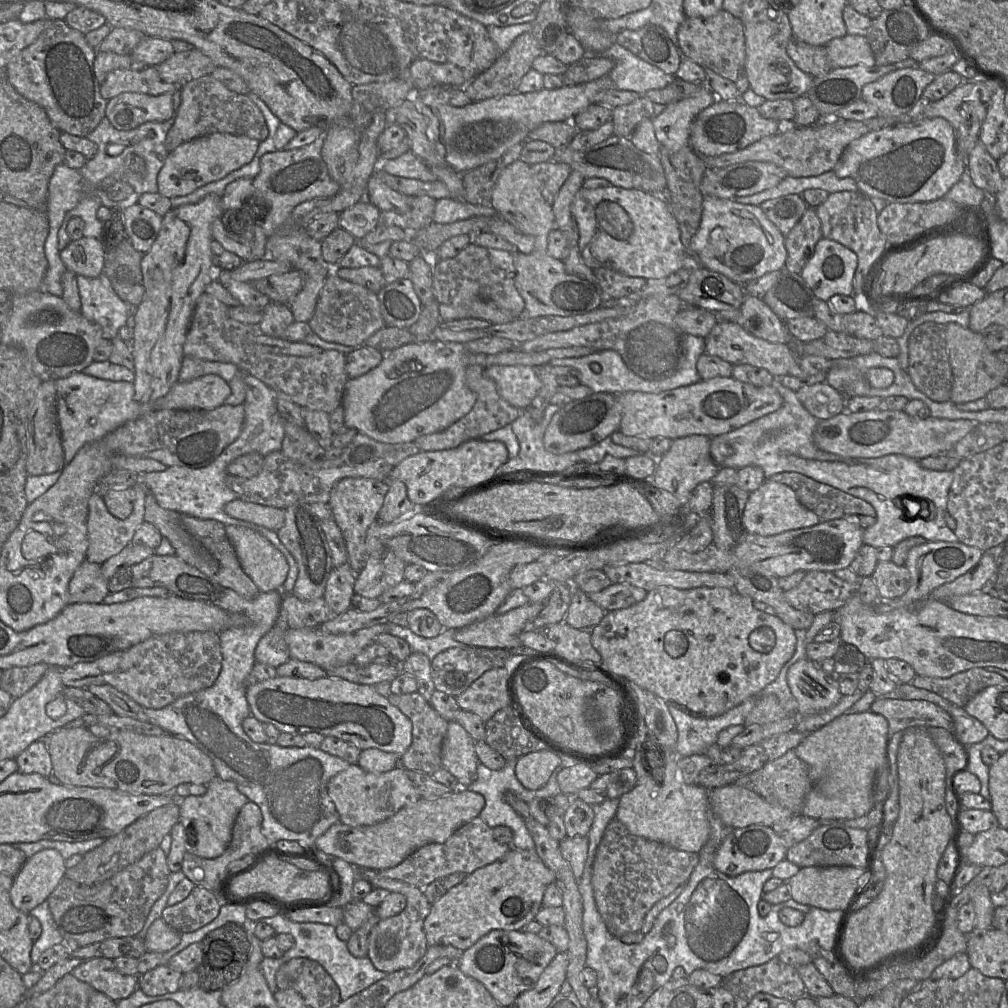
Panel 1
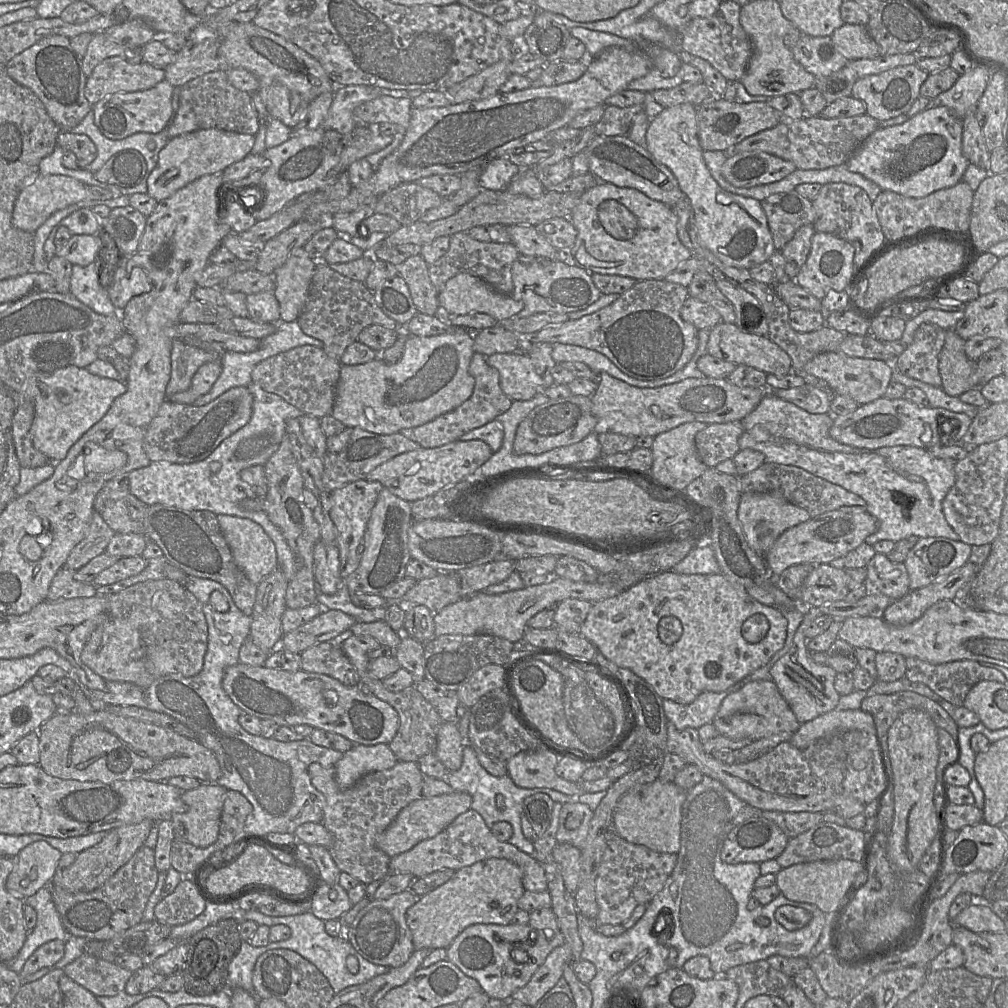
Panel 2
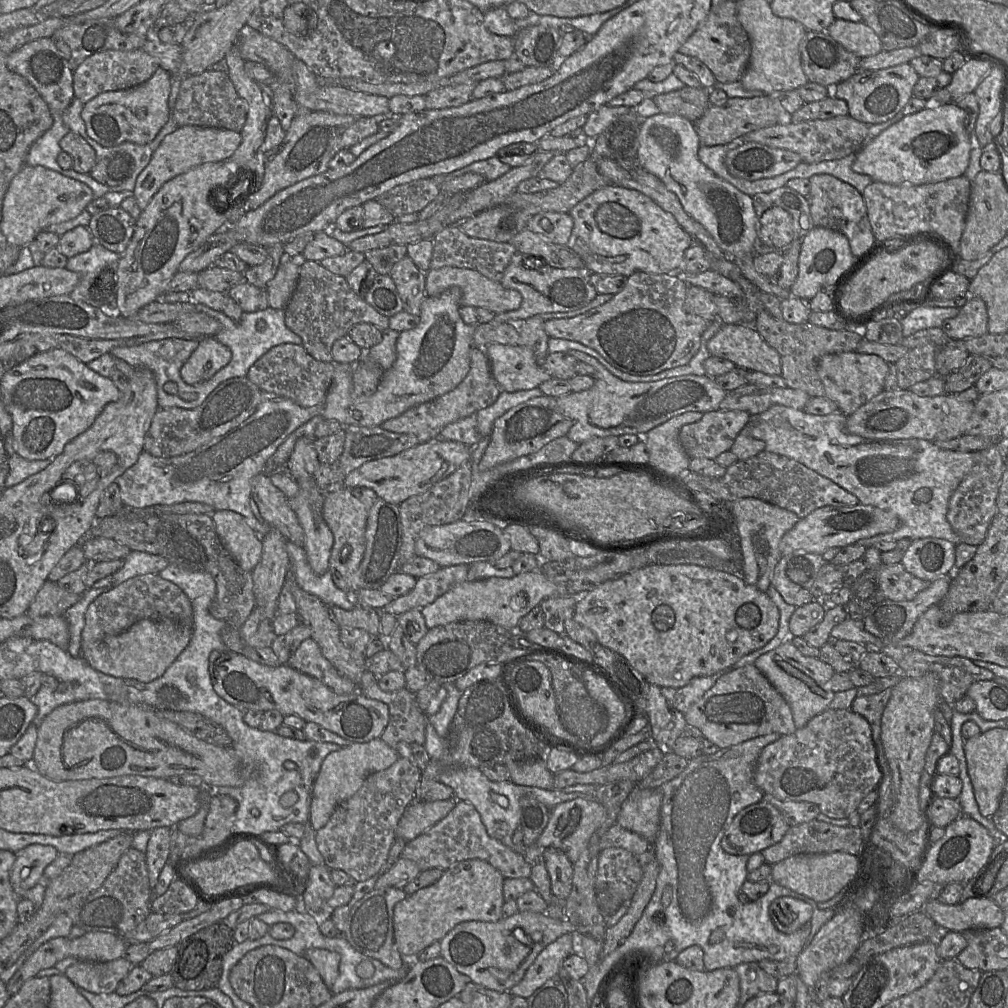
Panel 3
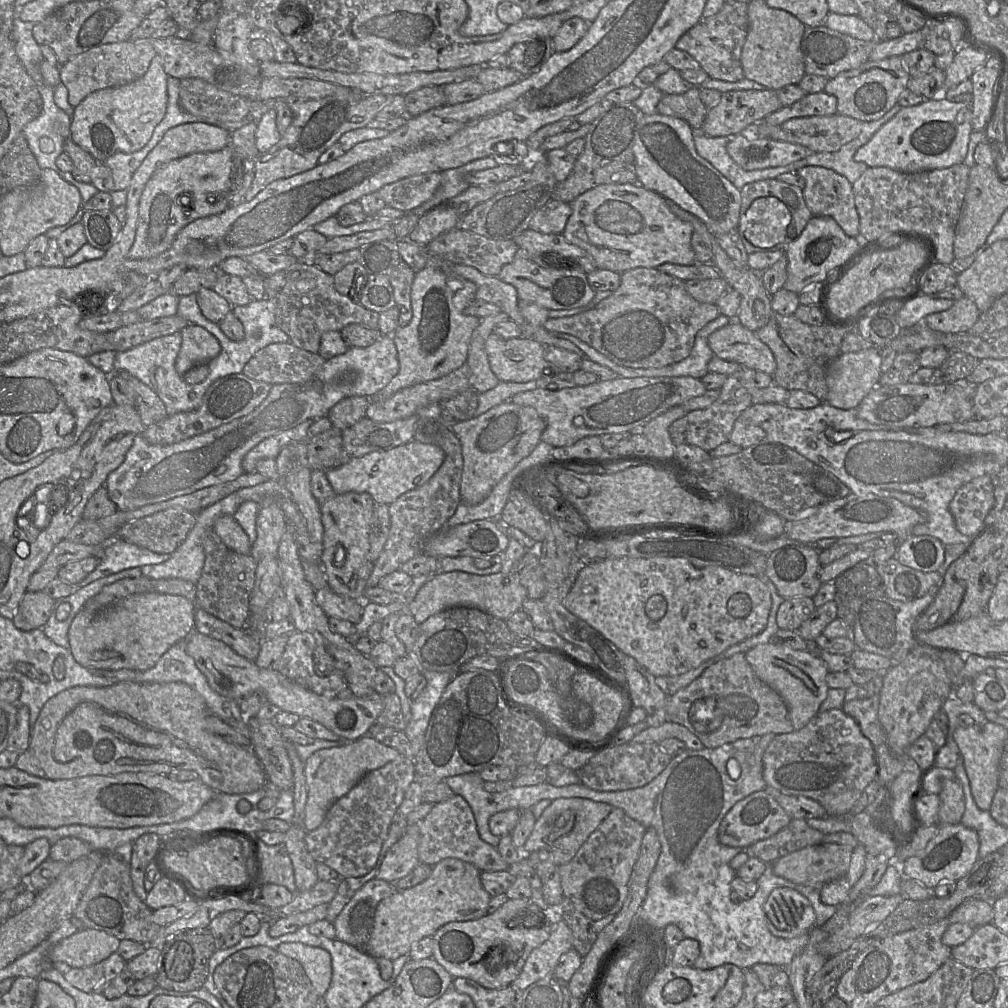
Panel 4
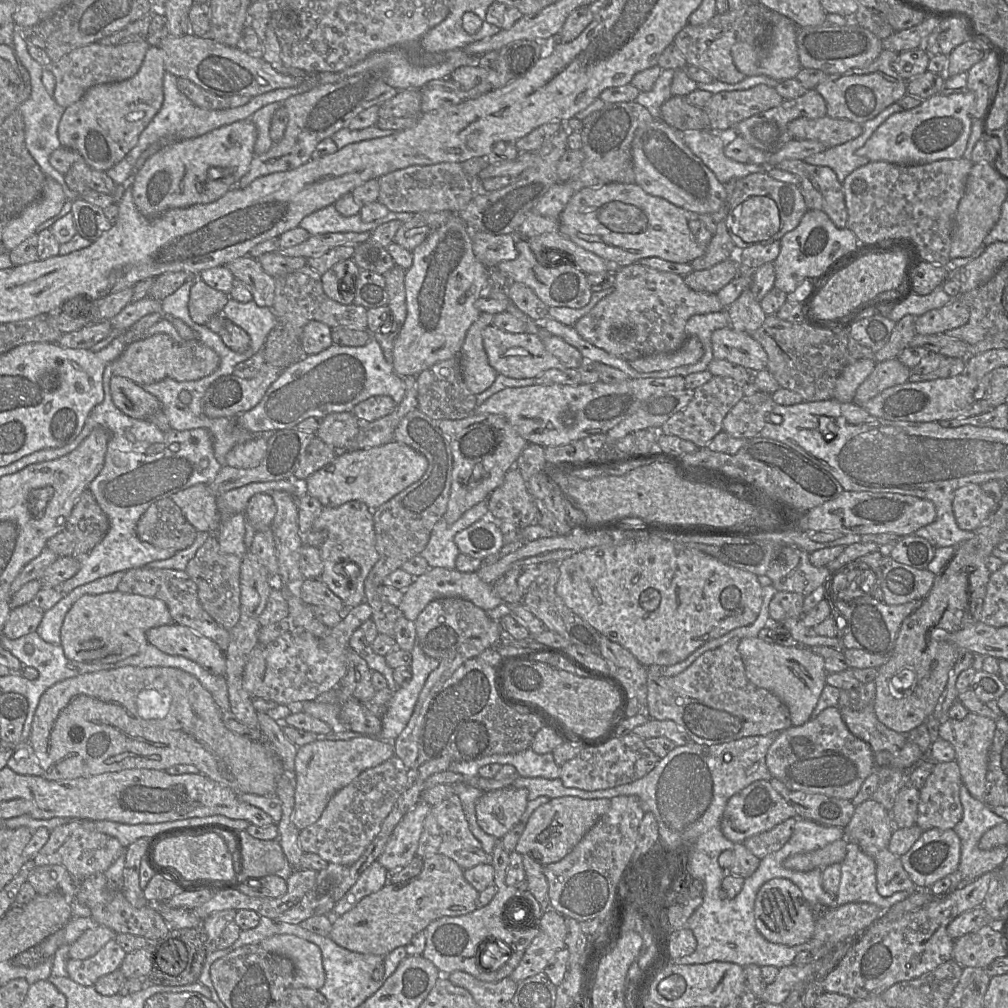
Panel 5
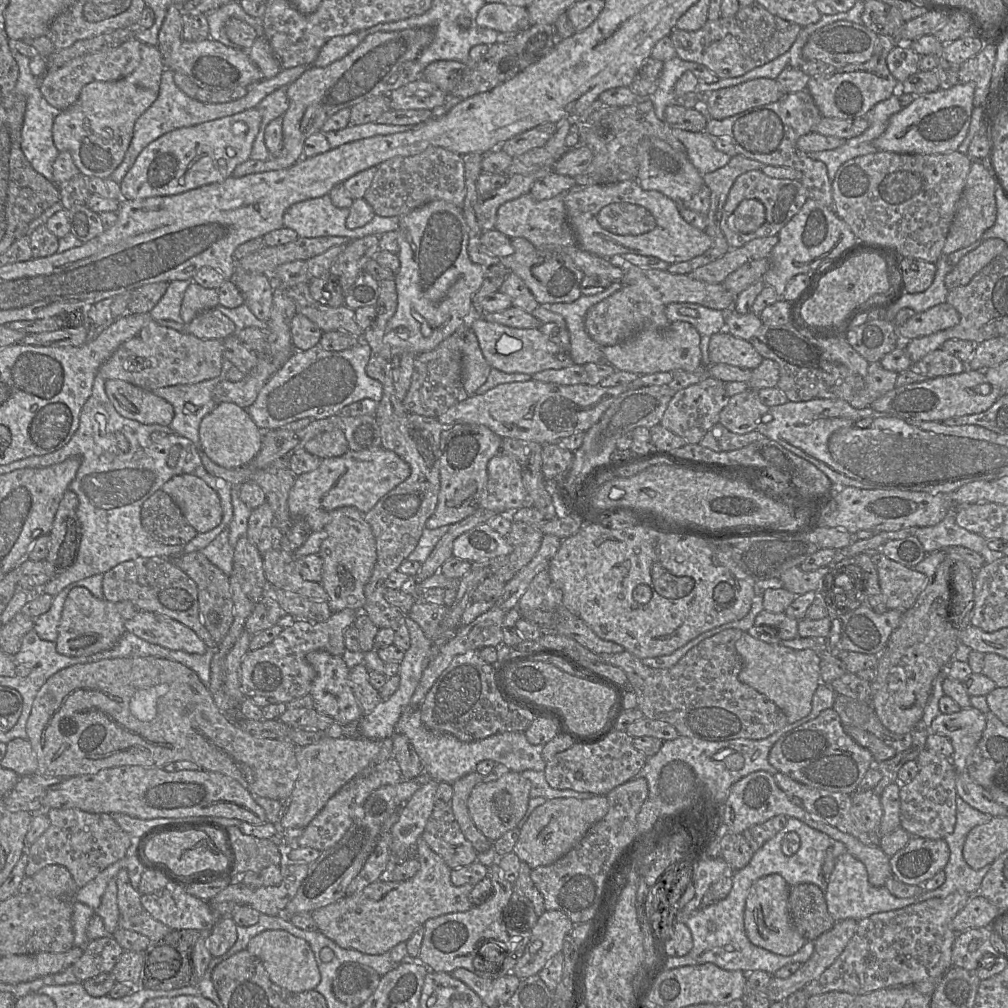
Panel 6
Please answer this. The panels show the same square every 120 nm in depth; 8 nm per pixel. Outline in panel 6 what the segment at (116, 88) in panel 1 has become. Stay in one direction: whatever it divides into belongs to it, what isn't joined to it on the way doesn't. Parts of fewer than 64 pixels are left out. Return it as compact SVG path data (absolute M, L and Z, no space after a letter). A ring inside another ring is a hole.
M136 37L117 48L77 57L62 67L47 71L40 79L40 91L46 101L63 111L73 105L83 87L93 81L118 81L131 74L140 64L142 42Z

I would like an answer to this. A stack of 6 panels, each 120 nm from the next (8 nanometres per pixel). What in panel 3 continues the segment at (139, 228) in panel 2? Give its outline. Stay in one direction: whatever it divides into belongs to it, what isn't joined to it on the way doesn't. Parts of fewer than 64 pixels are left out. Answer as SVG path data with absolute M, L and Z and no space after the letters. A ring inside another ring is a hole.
M109 207L91 215L88 229L94 243L121 255L127 248L134 230L136 220L119 207Z

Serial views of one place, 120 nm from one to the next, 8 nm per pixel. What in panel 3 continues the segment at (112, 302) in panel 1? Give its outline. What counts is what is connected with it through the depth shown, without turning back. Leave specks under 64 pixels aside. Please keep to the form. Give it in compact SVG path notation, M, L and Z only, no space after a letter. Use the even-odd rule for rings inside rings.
M97 243L88 251L68 258L66 268L79 275L79 282L70 295L87 303L95 303L91 297L91 286L106 267L116 271L119 259L119 254Z

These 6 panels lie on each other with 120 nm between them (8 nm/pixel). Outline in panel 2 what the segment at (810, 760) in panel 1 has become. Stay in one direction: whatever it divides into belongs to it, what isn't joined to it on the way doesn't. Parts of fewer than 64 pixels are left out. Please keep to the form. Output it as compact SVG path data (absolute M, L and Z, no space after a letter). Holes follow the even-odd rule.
M834 709L801 724L789 742L804 749L819 739L850 730L876 732L873 716L861 709Z

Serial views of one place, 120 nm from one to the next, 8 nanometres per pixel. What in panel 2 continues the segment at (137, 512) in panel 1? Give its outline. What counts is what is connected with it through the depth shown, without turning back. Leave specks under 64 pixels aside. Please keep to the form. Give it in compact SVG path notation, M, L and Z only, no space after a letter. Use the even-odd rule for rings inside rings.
M94 511L84 538L73 548L63 568L77 571L85 566L90 560L105 552L115 534L101 513Z

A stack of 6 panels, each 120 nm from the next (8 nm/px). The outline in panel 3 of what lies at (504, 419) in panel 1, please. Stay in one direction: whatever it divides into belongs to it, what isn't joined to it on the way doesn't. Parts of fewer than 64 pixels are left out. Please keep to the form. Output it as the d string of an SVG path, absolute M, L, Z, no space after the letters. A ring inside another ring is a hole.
M473 346L470 350L469 373L455 389L432 401L410 408L400 416L383 422L380 427L394 433L415 435L420 443L429 442L438 439L441 430L448 424L491 406L500 393L501 389L491 373L490 361L484 348Z

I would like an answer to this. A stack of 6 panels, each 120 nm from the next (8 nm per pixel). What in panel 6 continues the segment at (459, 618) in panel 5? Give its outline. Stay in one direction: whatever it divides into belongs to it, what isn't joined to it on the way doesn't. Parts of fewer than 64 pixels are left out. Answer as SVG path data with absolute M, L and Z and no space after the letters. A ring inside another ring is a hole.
M428 589L416 596L408 614L408 617L421 627L436 648L441 648L456 635L457 630L444 631L441 634L441 623L456 595L457 589Z

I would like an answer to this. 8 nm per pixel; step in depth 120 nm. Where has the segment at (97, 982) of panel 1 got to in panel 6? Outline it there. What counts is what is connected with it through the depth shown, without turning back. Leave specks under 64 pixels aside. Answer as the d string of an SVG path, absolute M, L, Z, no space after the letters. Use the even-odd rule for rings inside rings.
M113 936L101 937L88 941L81 957L71 966L73 974L79 980L111 972L125 951Z

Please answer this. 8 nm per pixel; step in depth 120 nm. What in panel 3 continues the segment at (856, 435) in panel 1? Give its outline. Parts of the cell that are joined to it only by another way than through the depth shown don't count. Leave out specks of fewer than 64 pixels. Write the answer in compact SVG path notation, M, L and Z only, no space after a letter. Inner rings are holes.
M907 389L883 390L848 415L846 430L868 439L950 440L967 434L975 401L965 401L955 394L918 396Z

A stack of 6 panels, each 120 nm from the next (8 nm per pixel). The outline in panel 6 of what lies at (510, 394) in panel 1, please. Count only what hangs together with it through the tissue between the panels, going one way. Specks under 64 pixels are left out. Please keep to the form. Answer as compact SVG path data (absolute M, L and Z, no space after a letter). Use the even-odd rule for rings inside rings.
M484 316L468 320L468 326L477 336L480 349L492 368L502 372L535 374L548 369L562 369L573 364L569 352L564 352L557 344L551 342L539 328L518 329L489 322Z

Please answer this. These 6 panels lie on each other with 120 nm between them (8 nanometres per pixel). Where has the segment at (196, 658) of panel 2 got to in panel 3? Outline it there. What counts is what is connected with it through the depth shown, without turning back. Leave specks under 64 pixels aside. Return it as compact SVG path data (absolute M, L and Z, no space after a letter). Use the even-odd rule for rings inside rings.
M158 574L138 575L100 594L84 614L81 642L98 643L107 636L117 635L142 619L174 620L193 628L194 615L191 601L177 585Z

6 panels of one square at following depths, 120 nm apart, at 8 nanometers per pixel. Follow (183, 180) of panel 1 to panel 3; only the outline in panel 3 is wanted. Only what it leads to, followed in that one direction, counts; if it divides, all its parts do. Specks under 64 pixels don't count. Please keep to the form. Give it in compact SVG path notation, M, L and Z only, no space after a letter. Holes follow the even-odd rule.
M185 125L165 136L159 147L154 151L148 165L136 179L133 196L143 210L155 193L168 180L207 162L224 161L233 155L241 143L240 132L215 127Z

